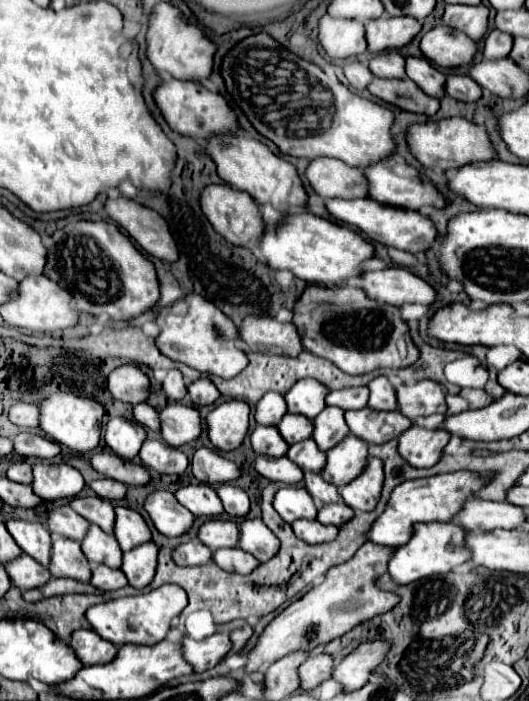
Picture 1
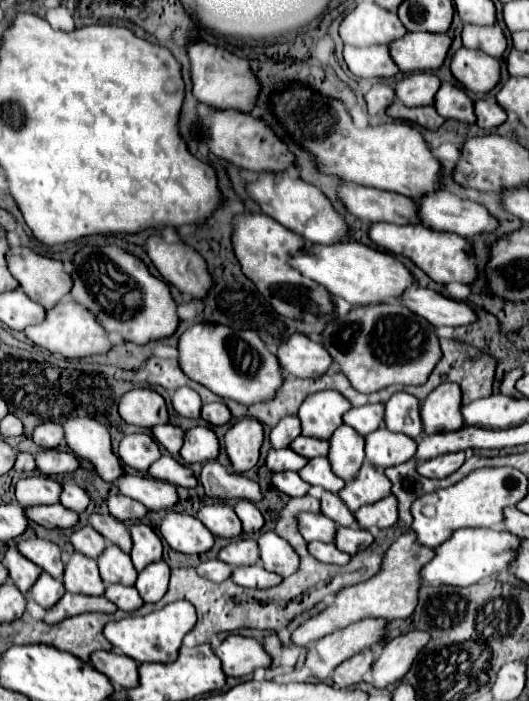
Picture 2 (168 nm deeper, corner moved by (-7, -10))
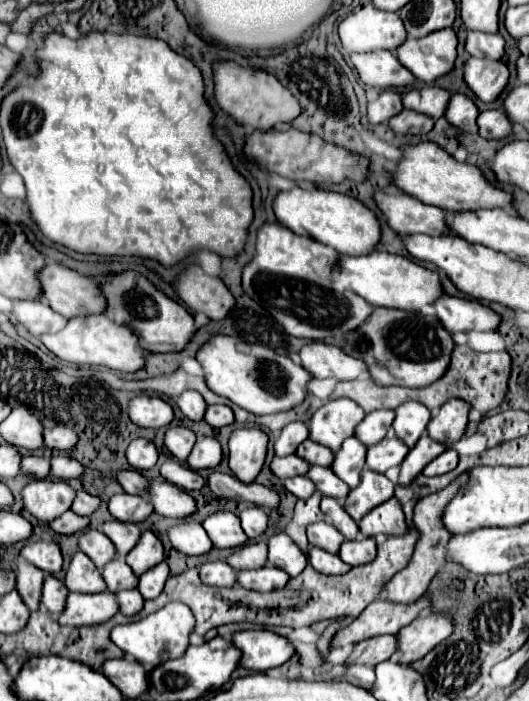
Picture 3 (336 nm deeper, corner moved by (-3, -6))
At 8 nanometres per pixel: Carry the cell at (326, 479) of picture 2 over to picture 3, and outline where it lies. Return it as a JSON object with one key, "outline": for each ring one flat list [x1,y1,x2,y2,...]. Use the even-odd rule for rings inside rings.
{"outline":[[310,466,308,470,308,478,316,484,316,488,320,492,324,492,326,496,332,496,336,500,344,500,350,492,348,484,342,482,330,468,320,468,320,466]]}

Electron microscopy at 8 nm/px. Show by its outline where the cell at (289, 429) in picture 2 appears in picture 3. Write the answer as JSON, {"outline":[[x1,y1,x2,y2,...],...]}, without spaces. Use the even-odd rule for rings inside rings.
{"outline":[[292,422,288,424,280,436,276,438,274,450,276,456,290,456,296,452,296,448,304,442,304,438,308,438,308,426,304,422]]}

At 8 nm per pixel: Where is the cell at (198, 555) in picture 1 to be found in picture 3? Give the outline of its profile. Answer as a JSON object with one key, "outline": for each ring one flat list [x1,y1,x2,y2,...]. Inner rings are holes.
{"outline":[[208,562,200,566,200,578,208,586,234,586,236,574,226,562]]}

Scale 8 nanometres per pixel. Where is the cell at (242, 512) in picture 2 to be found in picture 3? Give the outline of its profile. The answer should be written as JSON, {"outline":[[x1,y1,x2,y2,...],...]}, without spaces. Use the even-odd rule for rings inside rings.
{"outline":[[248,506,246,510,242,510,240,520,242,520,242,528,250,540,264,534,264,530,268,526,268,514,258,506]]}

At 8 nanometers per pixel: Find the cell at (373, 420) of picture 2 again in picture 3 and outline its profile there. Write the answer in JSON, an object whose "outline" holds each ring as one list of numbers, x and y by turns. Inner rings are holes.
{"outline":[[376,410,366,414,366,418,356,428,356,438,366,446,378,444,388,434,388,428,392,426,394,416,396,414,392,410]]}

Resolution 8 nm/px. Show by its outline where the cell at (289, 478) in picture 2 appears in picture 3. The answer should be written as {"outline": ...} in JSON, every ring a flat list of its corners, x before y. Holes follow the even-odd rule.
{"outline":[[296,476,296,478,288,478,284,480,284,486,288,492,292,492,296,498,308,498,316,492,316,486,310,478,306,476]]}

